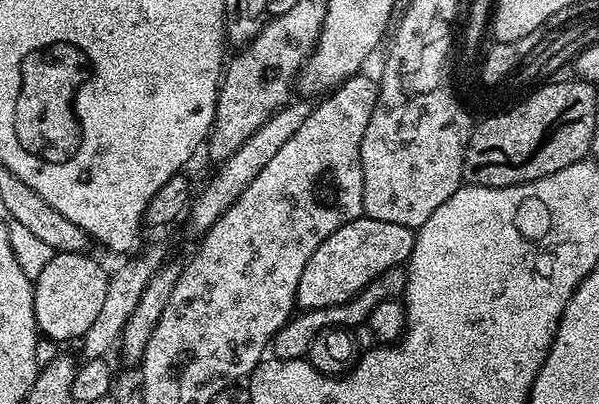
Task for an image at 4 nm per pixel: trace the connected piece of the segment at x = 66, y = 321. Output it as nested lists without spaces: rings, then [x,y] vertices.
[[[55,252],[33,281],[35,327],[46,339],[78,341],[101,314],[108,277],[108,269],[103,269],[87,252]]]

